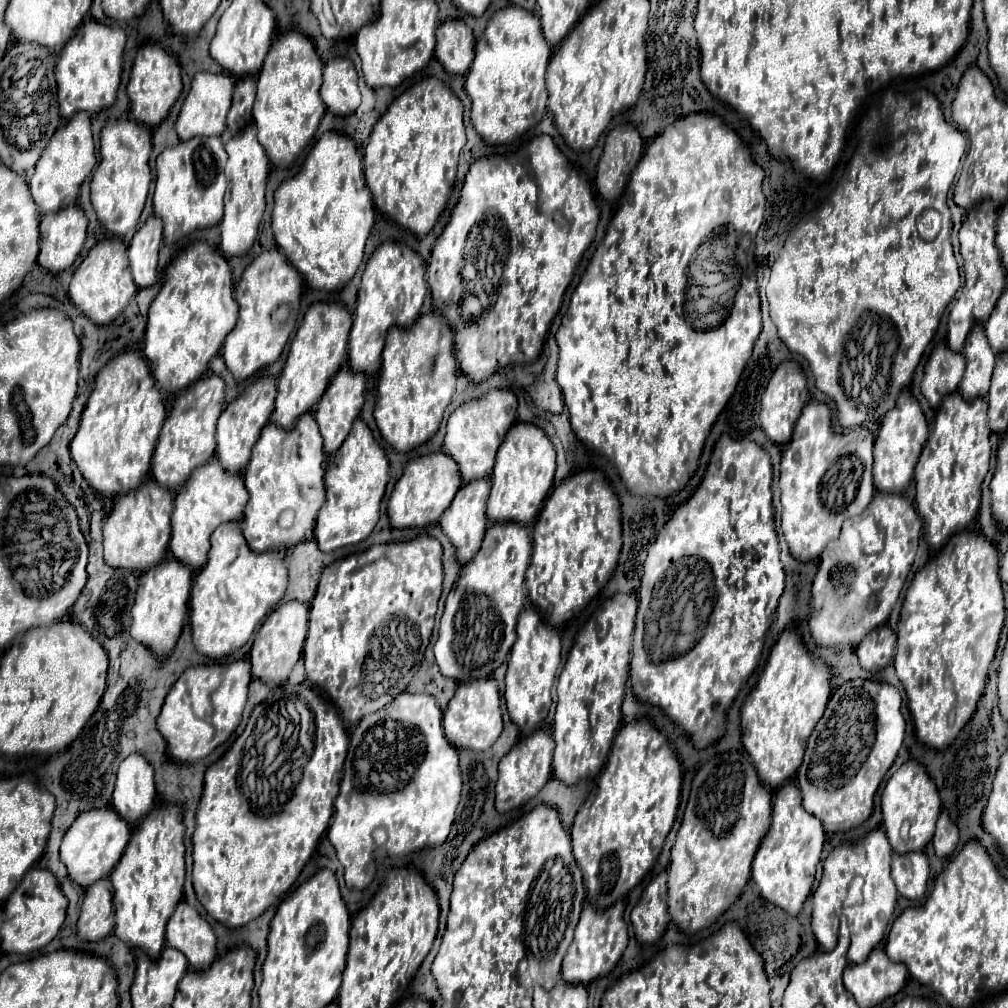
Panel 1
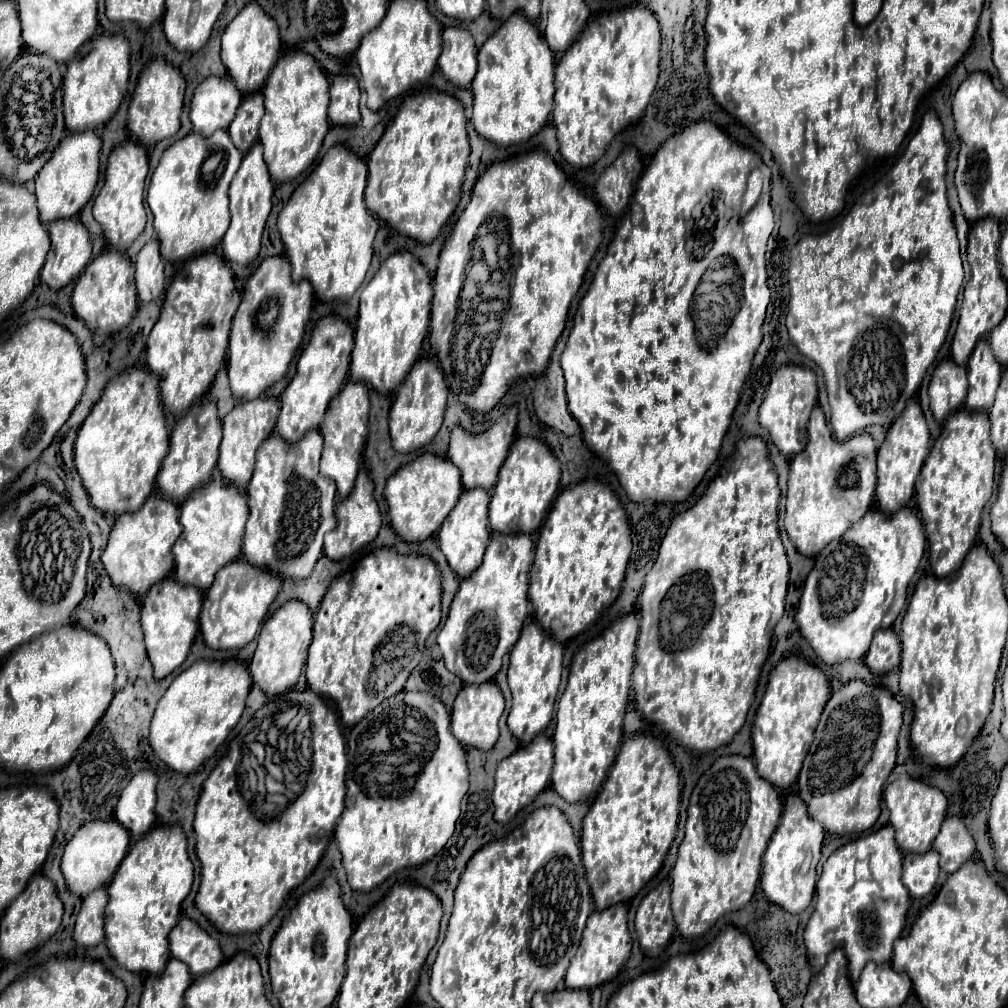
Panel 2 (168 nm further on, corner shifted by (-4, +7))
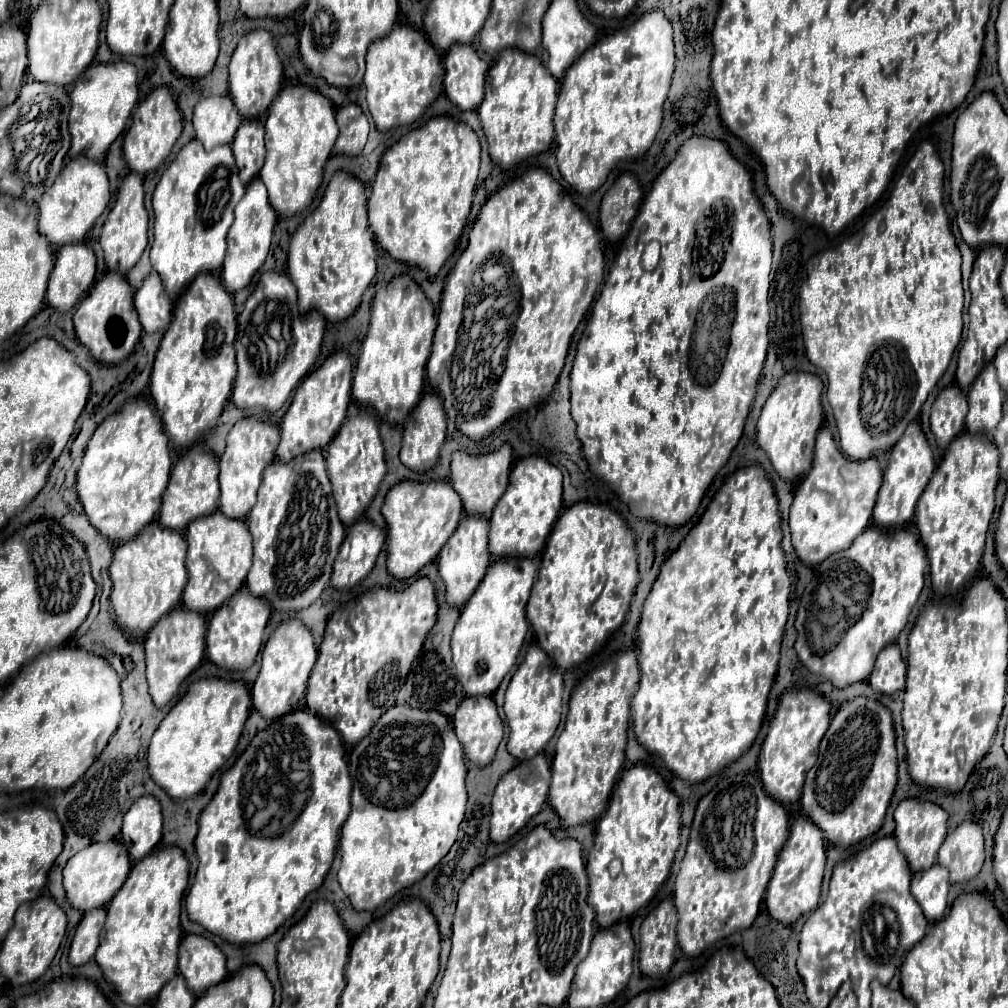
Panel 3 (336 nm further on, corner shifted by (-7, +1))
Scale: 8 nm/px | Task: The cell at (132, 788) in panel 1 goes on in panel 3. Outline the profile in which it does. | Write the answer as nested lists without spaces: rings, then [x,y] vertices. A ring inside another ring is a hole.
[[[139,798],[123,818],[123,844],[129,852],[131,862],[145,858],[161,840],[163,814],[155,798]]]

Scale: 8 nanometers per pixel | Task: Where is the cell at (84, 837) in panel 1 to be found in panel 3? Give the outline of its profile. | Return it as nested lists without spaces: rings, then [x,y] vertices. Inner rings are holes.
[[[95,842],[87,848],[83,848],[79,854],[75,854],[65,870],[63,870],[63,888],[67,894],[67,900],[71,906],[75,906],[81,912],[95,910],[99,906],[107,906],[111,898],[119,892],[123,882],[127,880],[131,872],[131,860],[121,842]]]

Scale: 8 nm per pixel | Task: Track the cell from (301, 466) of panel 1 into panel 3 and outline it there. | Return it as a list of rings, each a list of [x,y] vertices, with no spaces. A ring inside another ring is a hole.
[[[311,450],[311,454],[303,454],[295,462],[281,464],[275,460],[267,466],[247,526],[255,546],[253,566],[247,574],[249,592],[265,598],[275,610],[303,610],[311,606],[329,584],[333,560],[345,538],[323,452]]]

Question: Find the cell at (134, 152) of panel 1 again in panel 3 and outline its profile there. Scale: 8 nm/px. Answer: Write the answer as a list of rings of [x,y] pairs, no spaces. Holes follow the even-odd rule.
[[[131,172],[123,178],[121,188],[117,192],[115,206],[111,208],[111,212],[103,224],[101,236],[99,236],[99,244],[105,254],[105,266],[111,272],[119,272],[125,276],[139,262],[139,258],[147,246],[147,240],[149,240],[147,226],[149,226],[149,216],[143,206],[143,176]]]

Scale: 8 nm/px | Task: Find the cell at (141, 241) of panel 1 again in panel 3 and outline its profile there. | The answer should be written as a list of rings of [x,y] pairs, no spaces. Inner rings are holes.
[[[153,272],[145,280],[141,290],[137,290],[135,308],[137,308],[139,320],[141,320],[143,332],[153,334],[155,330],[159,330],[159,332],[167,330],[167,326],[171,322],[171,314],[173,314],[173,302],[165,294],[163,282],[157,272]]]

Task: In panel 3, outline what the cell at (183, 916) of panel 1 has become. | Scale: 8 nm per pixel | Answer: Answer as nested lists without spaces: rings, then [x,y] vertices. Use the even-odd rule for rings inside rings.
[[[185,936],[179,948],[179,972],[195,996],[219,984],[227,976],[223,952],[203,936]]]

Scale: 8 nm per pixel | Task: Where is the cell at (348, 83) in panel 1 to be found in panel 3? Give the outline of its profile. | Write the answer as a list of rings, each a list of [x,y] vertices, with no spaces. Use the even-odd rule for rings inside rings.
[[[349,104],[337,110],[337,124],[339,124],[339,138],[335,142],[333,154],[343,156],[359,156],[367,142],[369,122],[363,110],[357,104]]]

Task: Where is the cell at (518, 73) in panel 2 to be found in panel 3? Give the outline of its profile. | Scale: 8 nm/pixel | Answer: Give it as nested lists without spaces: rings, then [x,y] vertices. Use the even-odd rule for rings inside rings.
[[[503,50],[487,72],[485,98],[477,108],[479,120],[489,144],[491,160],[503,170],[511,170],[523,160],[551,148],[553,126],[551,116],[559,84],[537,56],[521,54],[521,50]]]

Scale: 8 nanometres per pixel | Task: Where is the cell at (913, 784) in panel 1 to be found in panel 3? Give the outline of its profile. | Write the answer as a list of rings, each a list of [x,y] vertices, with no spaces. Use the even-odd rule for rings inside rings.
[[[903,800],[897,810],[895,810],[895,838],[899,842],[899,850],[905,854],[911,872],[927,870],[937,862],[937,852],[945,840],[947,834],[947,812],[931,802],[921,802],[921,800]]]

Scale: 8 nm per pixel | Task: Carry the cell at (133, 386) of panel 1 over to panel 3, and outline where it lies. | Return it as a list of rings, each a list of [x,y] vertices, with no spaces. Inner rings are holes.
[[[145,398],[127,402],[115,416],[107,418],[89,440],[83,462],[77,468],[77,494],[89,522],[113,544],[125,542],[125,538],[135,538],[147,524],[151,524],[159,512],[167,482],[171,474],[171,452],[169,438],[163,432],[159,416]]]

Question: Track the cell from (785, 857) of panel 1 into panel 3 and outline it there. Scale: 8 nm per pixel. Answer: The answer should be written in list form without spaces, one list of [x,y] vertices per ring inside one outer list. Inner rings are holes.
[[[799,816],[793,826],[791,834],[779,852],[777,866],[773,870],[773,876],[767,886],[765,906],[773,920],[781,922],[783,926],[791,926],[797,922],[803,914],[815,910],[821,896],[821,884],[823,884],[823,872],[825,872],[825,838],[823,832],[807,818]]]

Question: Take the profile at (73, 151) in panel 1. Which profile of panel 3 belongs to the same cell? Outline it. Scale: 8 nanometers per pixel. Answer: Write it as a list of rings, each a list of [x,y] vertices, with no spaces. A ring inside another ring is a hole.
[[[83,156],[69,160],[53,182],[51,190],[47,190],[39,202],[39,234],[53,248],[81,242],[85,234],[93,228],[95,220],[103,214],[109,198],[109,180],[105,168],[99,162],[91,162]]]

